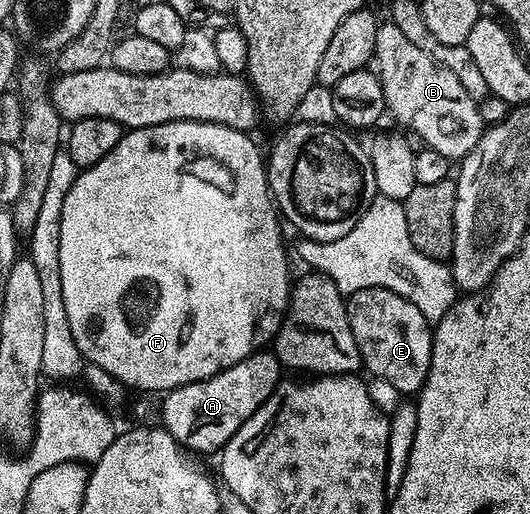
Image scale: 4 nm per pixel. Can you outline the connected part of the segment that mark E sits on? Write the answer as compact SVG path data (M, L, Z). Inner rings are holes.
M365 287L346 299L346 312L352 325L352 337L360 349L362 367L378 379L395 387L402 397L414 397L428 377L432 357L432 325L404 297L386 287Z

